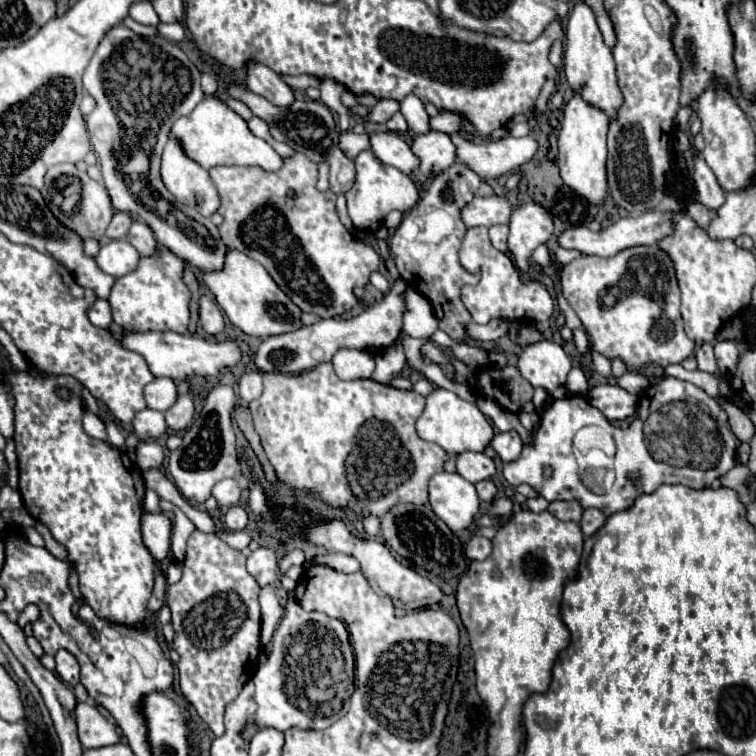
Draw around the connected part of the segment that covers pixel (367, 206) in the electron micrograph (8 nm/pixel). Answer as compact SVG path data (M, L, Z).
M370 149L362 151L354 161L356 161L356 181L352 189L346 193L346 205L348 205L348 215L352 219L352 225L358 231L376 233L390 211L396 209L400 213L406 213L418 203L416 183L396 167L384 165Z

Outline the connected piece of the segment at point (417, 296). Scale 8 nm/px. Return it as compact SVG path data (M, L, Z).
M406 289L406 313L404 313L404 333L412 337L430 337L438 329L436 317L428 299L416 289Z

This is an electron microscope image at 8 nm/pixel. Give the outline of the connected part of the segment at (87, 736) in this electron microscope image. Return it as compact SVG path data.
M90 703L76 705L76 723L78 723L78 737L84 749L96 749L106 745L120 743L120 735L116 725L112 725L98 709Z

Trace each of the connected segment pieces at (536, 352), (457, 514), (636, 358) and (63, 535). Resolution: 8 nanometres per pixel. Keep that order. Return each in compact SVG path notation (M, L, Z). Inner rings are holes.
M538 341L522 349L518 357L518 369L532 383L532 387L554 391L566 383L572 361L554 341Z
M444 471L430 481L430 505L454 533L460 533L474 521L480 509L480 499L472 483L458 473Z
M658 245L630 247L614 257L578 257L562 269L562 293L584 323L592 341L592 349L600 351L608 359L620 357L628 361L632 369L636 369L636 365L646 365L648 361L656 361L664 367L680 363L690 357L696 347L682 327L680 287L676 281L674 261Z
M4 367L6 373L8 373L8 379L10 379L10 385L12 385L12 395L16 399L16 407L14 407L14 413L16 413L16 419L14 419L14 441L16 441L16 453L18 453L18 467L20 467L20 493L22 493L22 499L24 499L24 507L26 511L40 523L44 523L56 541L60 541L66 549L68 549L68 561L72 561L76 565L76 571L78 571L78 587L80 587L80 593L86 597L86 603L94 609L94 613L98 617L104 617L108 621L128 621L128 625L136 625L136 621L144 621L144 617L148 617L148 609L144 609L144 605L148 603L148 597L152 595L152 565L156 565L156 559L148 553L148 549L144 547L142 543L142 535L140 535L140 519L142 519L142 499L144 499L144 479L142 479L142 473L138 471L136 463L132 463L132 459L128 457L128 453L124 451L116 451L110 443L106 441L100 441L100 439L92 439L86 435L86 431L82 429L82 415L84 415L84 403L82 403L82 385L74 379L74 377L68 377L68 375L46 375L46 377L32 377L28 375L26 371L22 373L14 373L10 367ZM58 389L68 389L70 391L70 397L68 399L62 399L56 391Z

